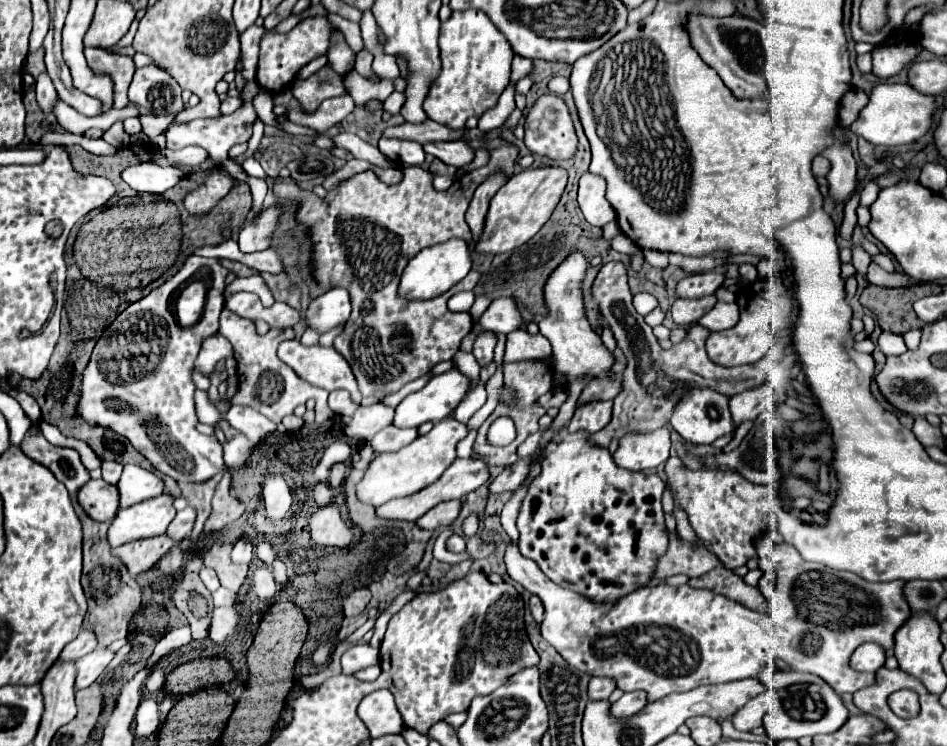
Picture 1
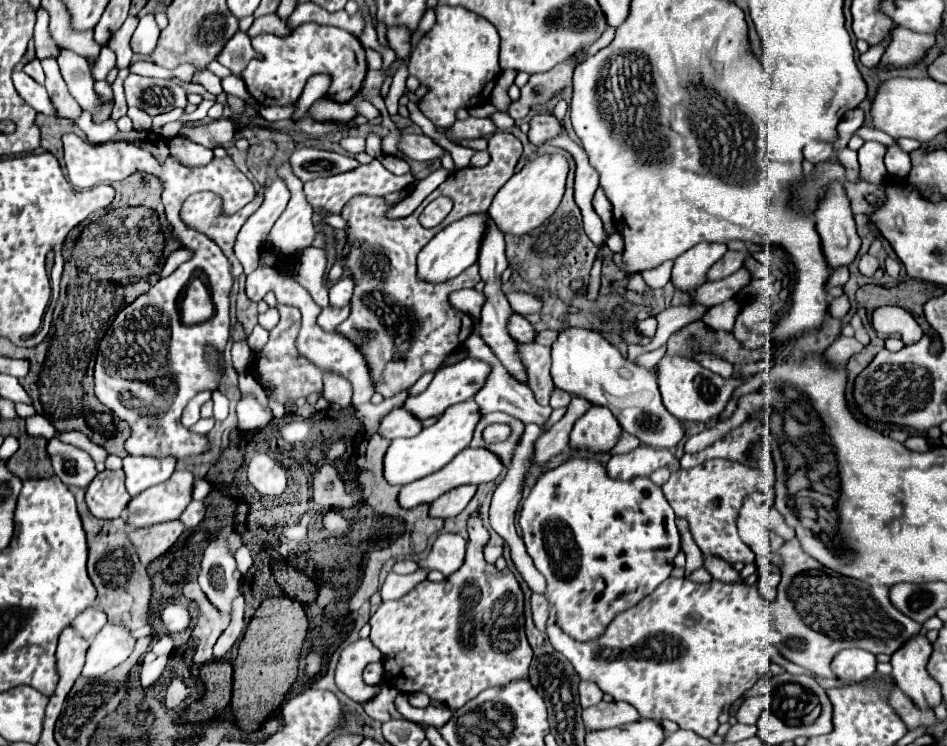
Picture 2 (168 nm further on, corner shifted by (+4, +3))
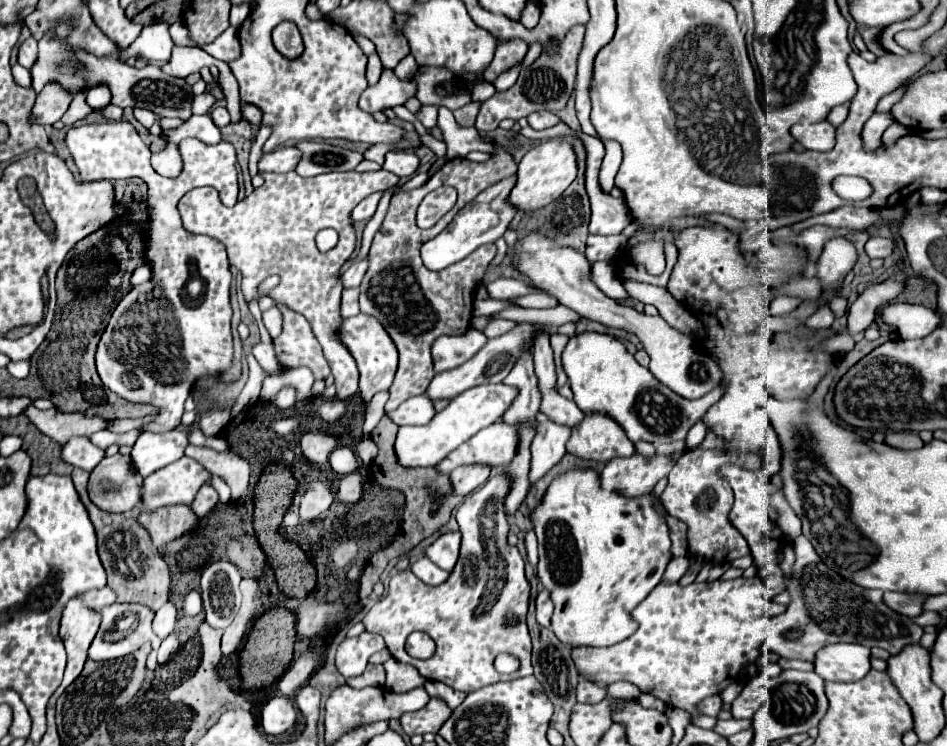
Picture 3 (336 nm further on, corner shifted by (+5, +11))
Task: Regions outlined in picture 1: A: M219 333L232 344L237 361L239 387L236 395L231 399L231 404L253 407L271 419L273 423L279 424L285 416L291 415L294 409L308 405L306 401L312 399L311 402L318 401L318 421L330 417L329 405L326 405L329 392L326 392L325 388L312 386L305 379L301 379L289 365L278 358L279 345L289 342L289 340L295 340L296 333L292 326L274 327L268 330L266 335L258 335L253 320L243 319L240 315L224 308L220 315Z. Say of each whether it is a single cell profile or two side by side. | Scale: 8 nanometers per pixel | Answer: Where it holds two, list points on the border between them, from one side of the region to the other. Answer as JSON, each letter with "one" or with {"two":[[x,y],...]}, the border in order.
{"A":"one"}

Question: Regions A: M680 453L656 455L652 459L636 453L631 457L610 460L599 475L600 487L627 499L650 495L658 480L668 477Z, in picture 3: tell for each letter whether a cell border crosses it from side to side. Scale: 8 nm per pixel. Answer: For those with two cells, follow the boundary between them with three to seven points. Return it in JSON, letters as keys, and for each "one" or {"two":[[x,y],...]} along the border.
{"A":"one"}

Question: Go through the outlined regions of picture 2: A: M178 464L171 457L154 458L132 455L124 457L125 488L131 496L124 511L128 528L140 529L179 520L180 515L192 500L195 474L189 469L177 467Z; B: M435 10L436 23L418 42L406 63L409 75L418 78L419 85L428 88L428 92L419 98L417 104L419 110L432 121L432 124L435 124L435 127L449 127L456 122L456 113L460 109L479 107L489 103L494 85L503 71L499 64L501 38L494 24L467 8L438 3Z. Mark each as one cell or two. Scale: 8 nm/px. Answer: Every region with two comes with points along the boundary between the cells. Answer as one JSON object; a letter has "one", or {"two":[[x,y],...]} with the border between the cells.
{"A":{"two":[[177,467],[164,481],[151,485],[131,497]]},"B":"one"}

